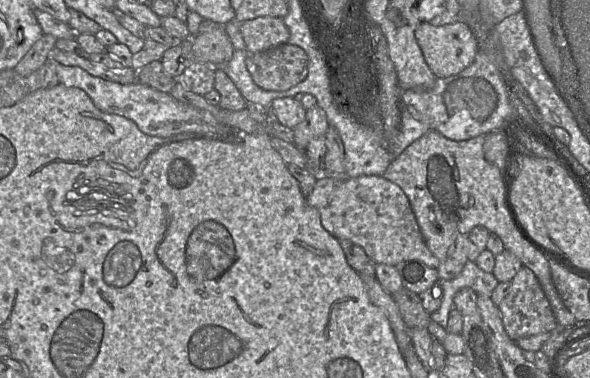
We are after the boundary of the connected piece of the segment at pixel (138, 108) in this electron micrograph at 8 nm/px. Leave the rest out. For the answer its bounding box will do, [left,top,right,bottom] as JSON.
[55,63,231,138]

